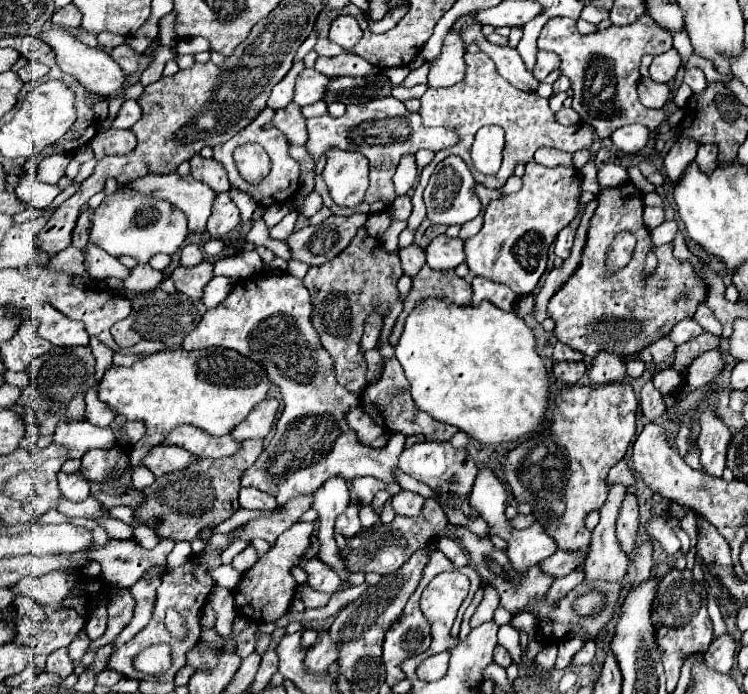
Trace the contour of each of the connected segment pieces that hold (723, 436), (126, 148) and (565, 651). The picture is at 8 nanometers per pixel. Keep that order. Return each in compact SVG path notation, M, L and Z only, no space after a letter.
M706 407L700 419L700 435L698 435L698 449L700 449L700 461L702 471L712 477L722 477L722 471L726 467L726 449L730 443L730 431L726 429L724 421L716 417L712 407Z
M120 129L98 131L96 137L90 141L90 147L98 161L108 155L126 155L126 153L134 151L134 145L136 145L136 137L130 129L126 129L126 131L120 131Z
M570 637L558 643L558 655L555 663L556 669L565 669L572 665L572 657L582 649L582 639Z

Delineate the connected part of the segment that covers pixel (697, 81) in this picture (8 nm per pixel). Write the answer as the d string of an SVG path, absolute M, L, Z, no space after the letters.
M690 67L690 69L686 69L684 83L686 83L694 93L700 93L700 91L706 89L706 77L704 77L702 69L698 69L698 67Z

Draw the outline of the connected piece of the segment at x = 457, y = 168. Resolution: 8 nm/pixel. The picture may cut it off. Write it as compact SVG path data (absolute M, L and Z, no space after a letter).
M446 157L444 161L440 161L424 191L428 219L438 225L462 225L462 223L474 219L482 207L474 187L476 187L476 181L460 157Z

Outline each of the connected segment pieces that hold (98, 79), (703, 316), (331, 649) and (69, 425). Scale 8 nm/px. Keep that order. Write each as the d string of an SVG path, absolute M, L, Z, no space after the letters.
M52 27L52 29L40 31L40 33L38 33L38 39L42 39L44 43L48 43L48 45L54 49L58 67L60 67L64 73L74 75L88 91L94 91L94 93L98 93L98 95L102 95L102 97L124 95L126 99L138 99L138 97L142 95L144 87L142 87L140 83L136 83L136 85L132 85L132 87L124 87L126 73L120 69L120 65L114 65L112 57L110 57L104 49L100 49L100 47L96 47L96 49L86 47L84 43L78 41L76 35L68 35L68 31L62 29L62 27Z
M700 305L700 307L698 307L694 319L696 319L708 333L712 333L712 335L722 335L722 325L716 321L714 313L712 313L706 305Z
M326 631L316 645L308 649L306 667L312 673L322 673L330 667L330 663L338 659L338 643L330 639L330 631Z
M62 419L56 425L52 443L66 449L68 459L82 459L90 449L110 449L116 445L116 437L110 427L96 427L88 421Z

